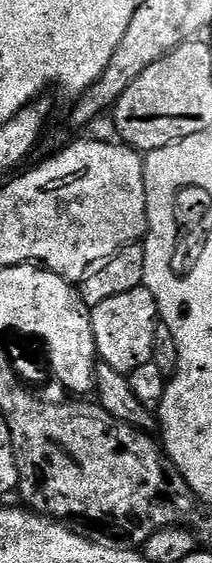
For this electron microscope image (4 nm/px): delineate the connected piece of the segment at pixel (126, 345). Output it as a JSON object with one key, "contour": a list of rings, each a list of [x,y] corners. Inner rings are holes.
{"contour":[[[143,286],[128,290],[128,294],[116,294],[116,298],[100,302],[100,306],[90,309],[90,321],[101,363],[112,366],[112,370],[123,374],[151,363],[160,317],[156,298],[152,298],[147,288]]]}

